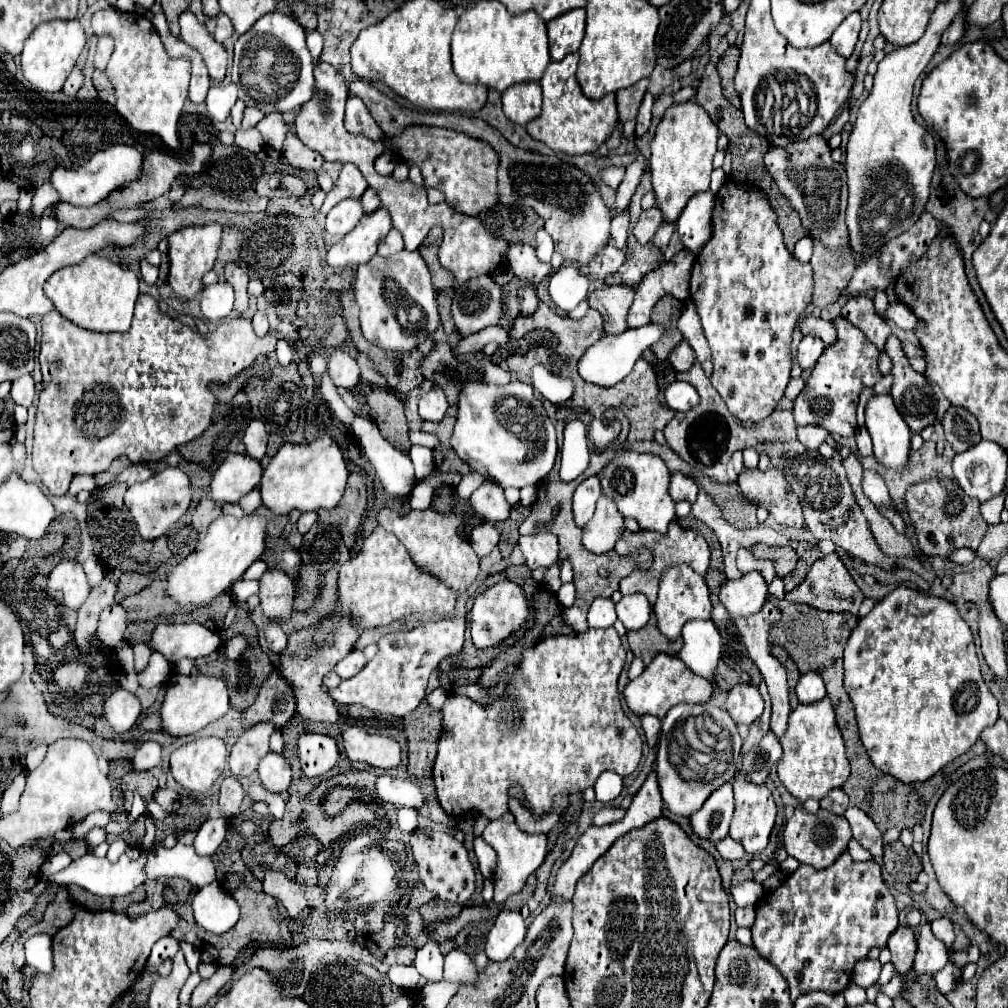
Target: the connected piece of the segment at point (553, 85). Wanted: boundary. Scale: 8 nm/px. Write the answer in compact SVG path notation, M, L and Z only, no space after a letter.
M569 54L561 62L551 62L541 78L543 88L543 110L531 120L525 128L533 140L547 144L555 152L563 152L569 156L593 154L613 132L617 124L617 104L615 94L605 96L603 100L589 100L583 96L575 70L577 70L579 54Z

